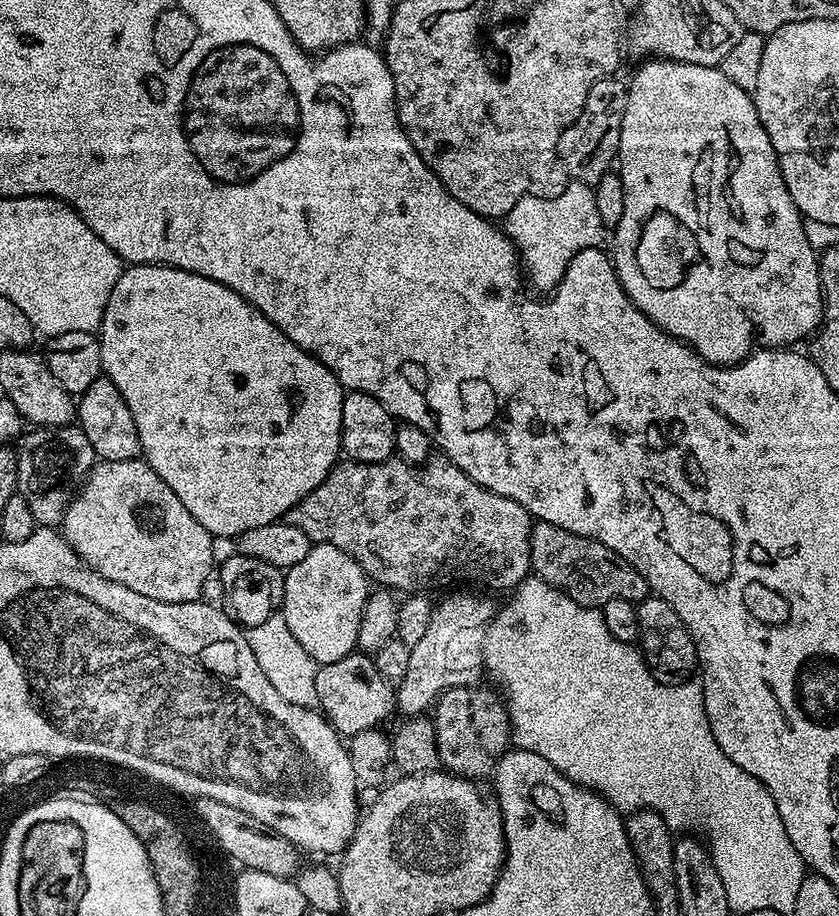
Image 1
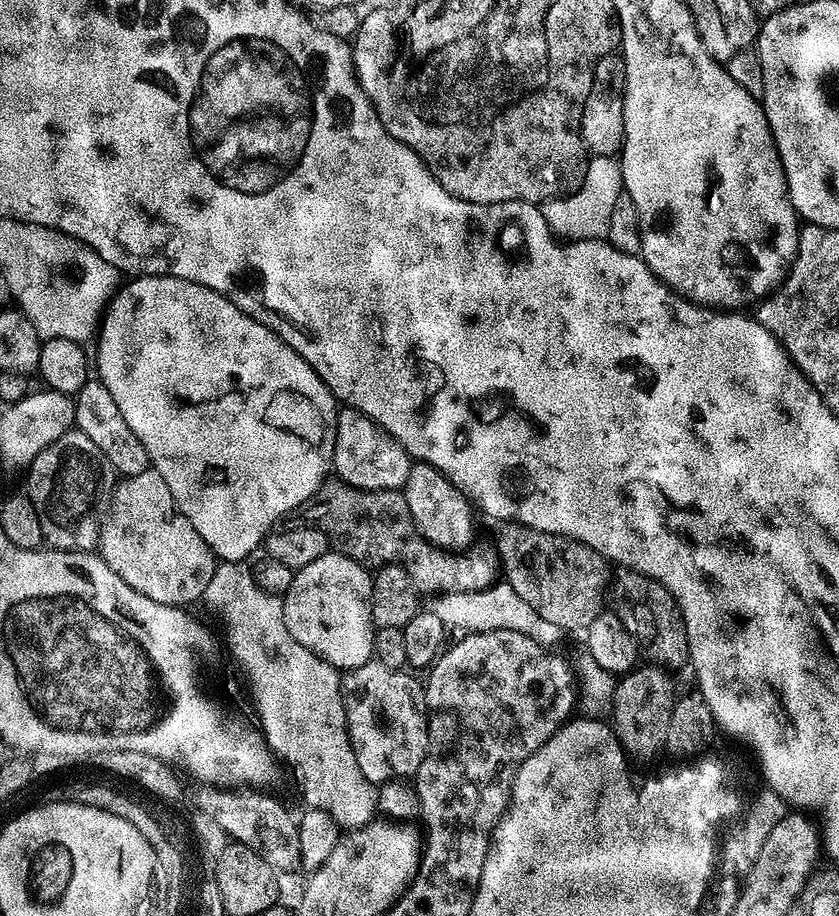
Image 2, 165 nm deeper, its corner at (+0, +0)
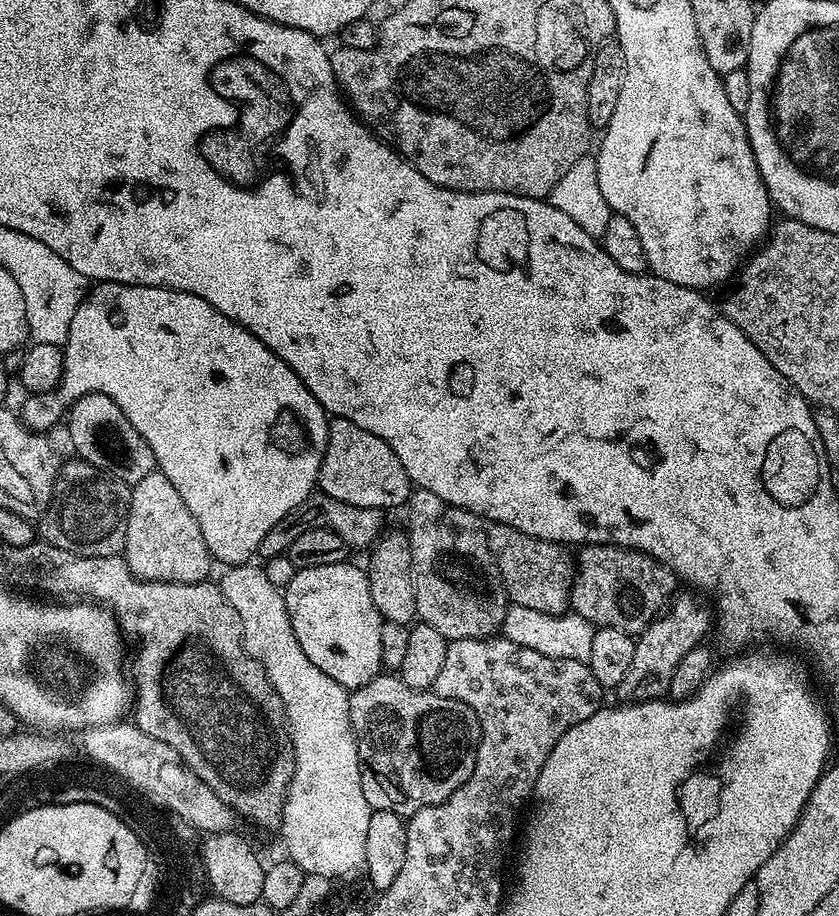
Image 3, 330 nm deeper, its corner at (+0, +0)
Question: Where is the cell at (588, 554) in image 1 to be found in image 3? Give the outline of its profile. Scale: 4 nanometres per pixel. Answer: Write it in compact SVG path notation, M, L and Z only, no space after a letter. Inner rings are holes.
M489 523L486 531L490 554L502 574L504 589L508 591L508 599L512 604L526 606L530 610L542 610L555 616L569 611L574 560L565 545L534 538L514 530L514 526L509 524Z

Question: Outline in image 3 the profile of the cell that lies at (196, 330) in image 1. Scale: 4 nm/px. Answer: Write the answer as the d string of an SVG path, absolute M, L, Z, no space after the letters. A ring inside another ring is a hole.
M100 282L85 295L78 306L78 314L74 314L74 322L70 322L70 334L64 345L64 370L60 385L55 394L63 406L71 406L78 398L86 394L106 394L122 406L122 410L138 434L146 438L150 450L156 459L156 467L163 472L170 482L174 482L174 490L182 494L182 502L186 502L186 510L194 514L194 522L198 522L198 530L202 530L202 538L210 550L213 561L224 563L224 566L235 566L249 563L259 553L262 538L282 522L282 518L293 515L303 505L307 496L317 491L320 478L320 467L324 451L328 445L329 413L310 394L310 390L300 381L298 374L274 350L270 350L250 330L246 330L226 314L222 314L210 302L198 298L189 292L179 292L173 288L155 288L145 284L113 284Z

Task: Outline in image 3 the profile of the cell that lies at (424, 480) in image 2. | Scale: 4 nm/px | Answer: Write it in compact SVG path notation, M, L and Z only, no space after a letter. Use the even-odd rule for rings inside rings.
M425 488L413 491L406 511L417 617L434 626L449 642L495 637L504 627L510 601L502 574L490 554L488 534L481 517L446 503Z

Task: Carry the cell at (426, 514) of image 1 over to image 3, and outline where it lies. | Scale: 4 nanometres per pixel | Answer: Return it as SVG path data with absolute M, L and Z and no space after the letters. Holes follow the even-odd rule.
M317 491L311 496L307 496L303 502L303 507L295 515L282 518L266 538L262 538L260 551L258 553L261 561L273 560L275 556L283 556L287 549L291 548L294 538L302 534L305 528L329 528L338 538L342 538L348 544L349 549L356 548L371 549L382 535L385 513L378 508L367 508L366 506L350 506L346 502L338 502L338 498L330 498L325 492Z

